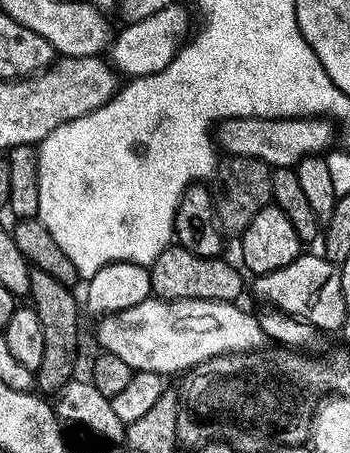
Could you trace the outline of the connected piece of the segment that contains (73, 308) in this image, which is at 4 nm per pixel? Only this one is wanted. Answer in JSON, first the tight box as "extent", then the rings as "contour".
{"extent":[29,267,81,392],"contour":[[[32,267],[31,269],[31,294],[29,296],[30,302],[33,304],[35,312],[37,313],[37,317],[41,317],[41,329],[45,336],[45,354],[43,354],[43,358],[41,360],[41,365],[39,366],[39,370],[37,372],[37,383],[41,388],[44,387],[45,390],[54,392],[56,389],[65,386],[70,379],[76,374],[75,371],[75,350],[79,347],[79,307],[81,311],[81,303],[75,300],[75,295],[71,292],[72,288],[68,286],[68,284],[62,283],[61,281],[57,281],[57,277],[49,277],[49,273],[45,273],[41,269],[37,269],[36,267]]]}

